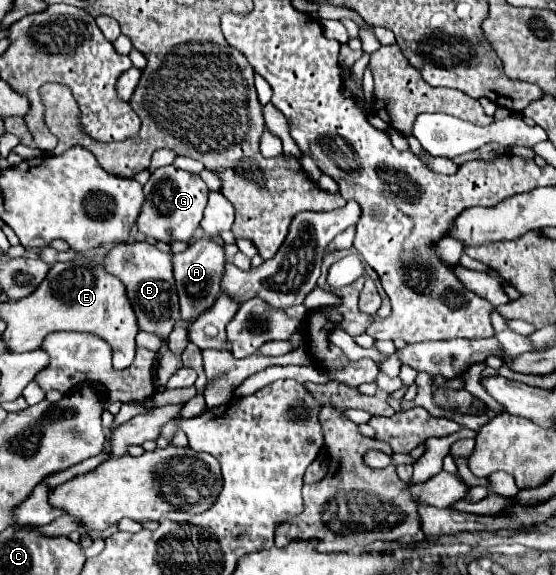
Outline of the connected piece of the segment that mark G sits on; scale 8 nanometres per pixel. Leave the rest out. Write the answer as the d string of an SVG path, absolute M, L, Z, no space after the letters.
M174 165L160 167L152 173L148 183L144 185L144 195L146 199L136 221L140 233L164 243L192 239L194 231L200 227L200 219L208 199L208 187L198 175L186 173Z

